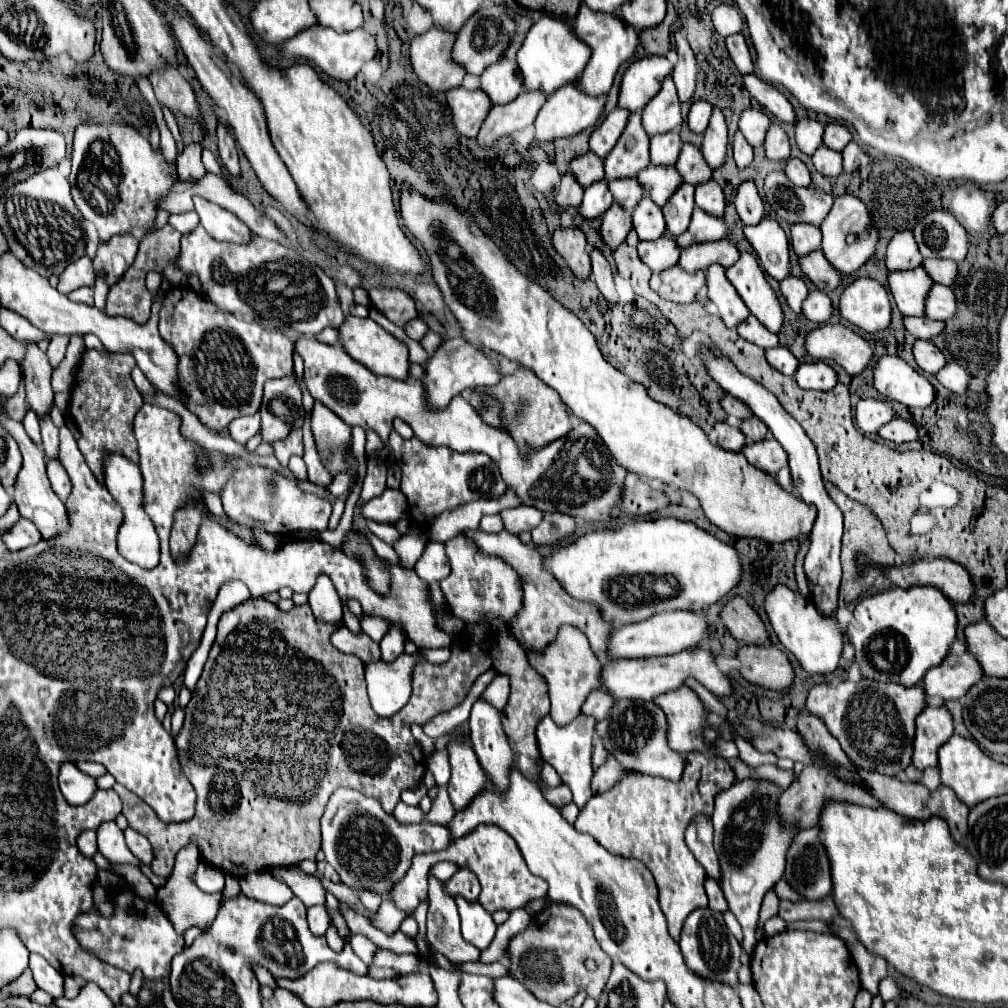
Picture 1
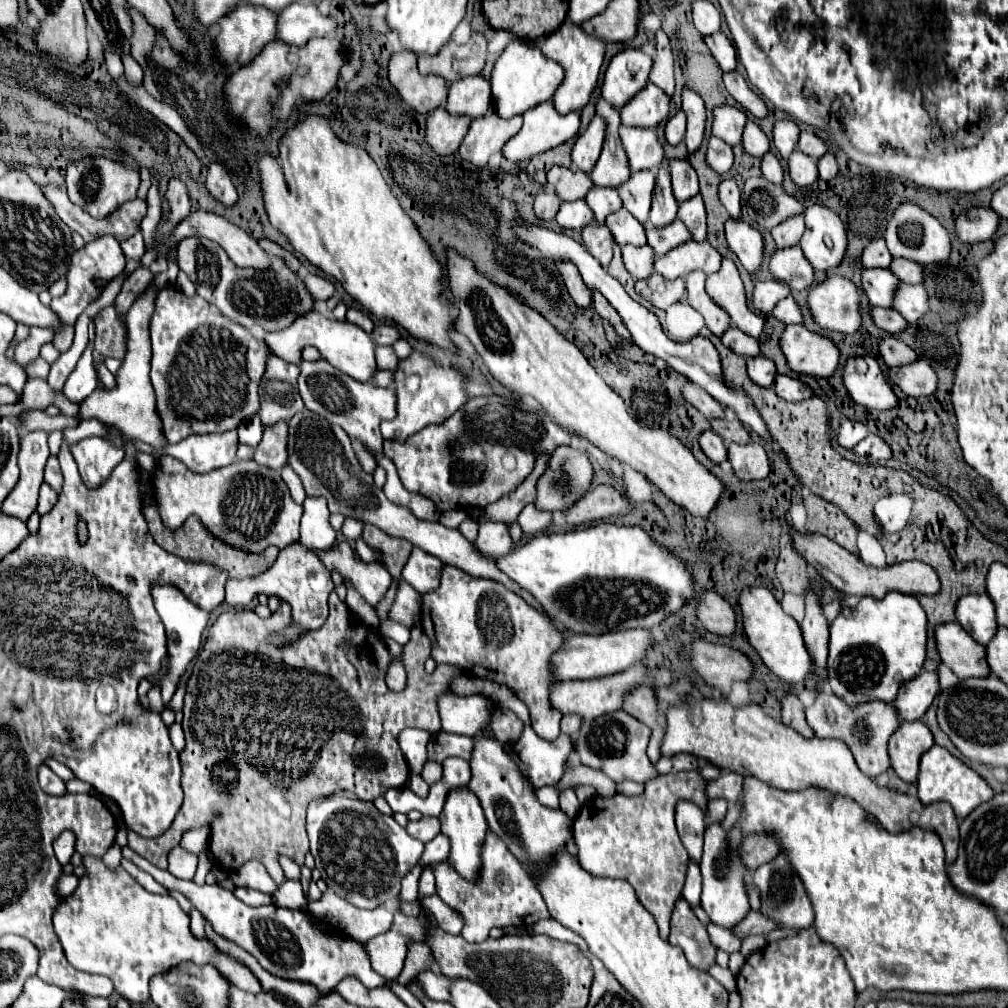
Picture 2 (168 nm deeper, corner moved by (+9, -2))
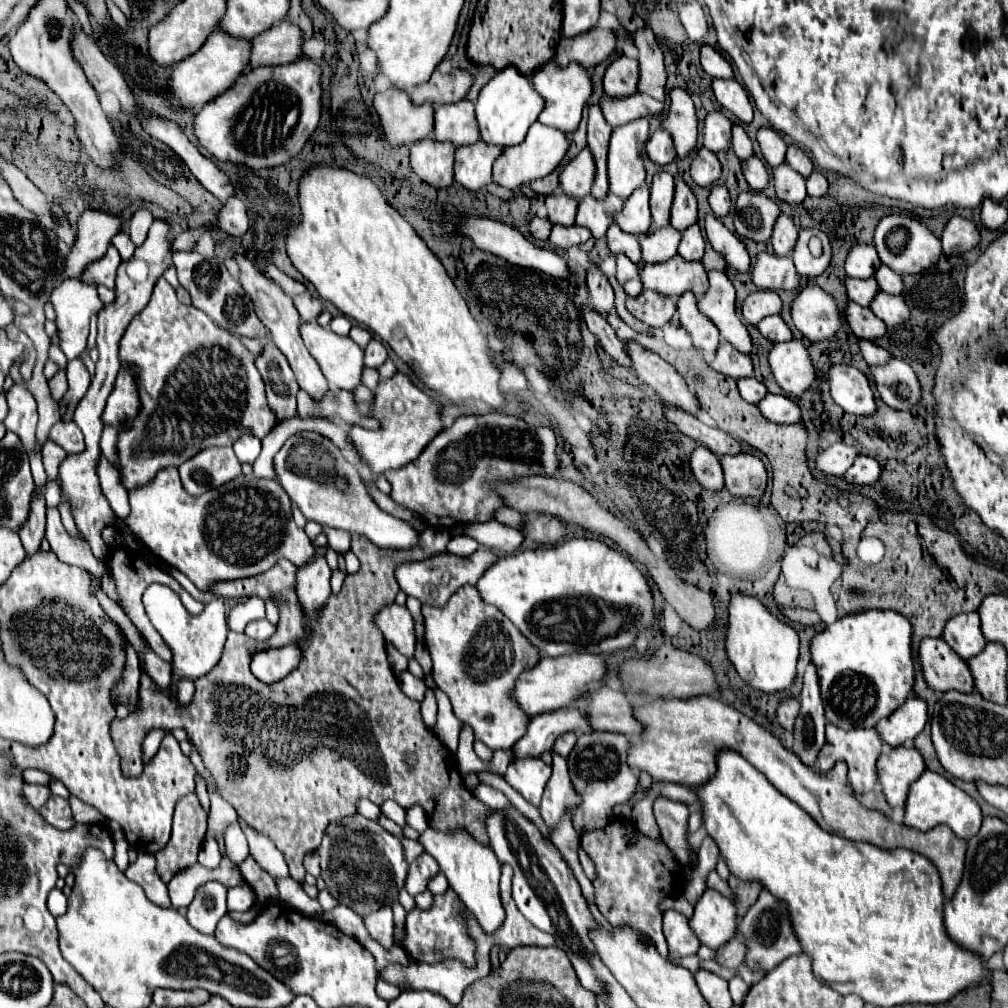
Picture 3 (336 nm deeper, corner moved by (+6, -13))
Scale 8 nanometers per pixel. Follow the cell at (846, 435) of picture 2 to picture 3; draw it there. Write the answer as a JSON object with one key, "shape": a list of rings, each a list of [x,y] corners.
{"shape":[[[838,442],[818,454],[816,468],[826,476],[844,476],[844,472],[852,466],[856,456],[858,452],[854,446]]]}

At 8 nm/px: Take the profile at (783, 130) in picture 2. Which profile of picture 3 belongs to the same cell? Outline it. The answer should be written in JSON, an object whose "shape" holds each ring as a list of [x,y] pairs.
{"shape":[[[760,128],[756,134],[756,140],[760,144],[762,156],[766,160],[768,166],[780,166],[784,162],[784,154],[786,154],[786,142],[782,140],[782,136],[772,130],[772,128]]]}

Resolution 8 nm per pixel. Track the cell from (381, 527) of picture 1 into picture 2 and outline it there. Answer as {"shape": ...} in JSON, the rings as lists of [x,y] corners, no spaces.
{"shape":[[[347,517],[345,519],[345,523],[343,523],[343,535],[351,541],[355,541],[355,539],[359,539],[361,537],[361,533],[363,533],[363,521],[359,521],[359,519],[351,519],[351,517]]]}

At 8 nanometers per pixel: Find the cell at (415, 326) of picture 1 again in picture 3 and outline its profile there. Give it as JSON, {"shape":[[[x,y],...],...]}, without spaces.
{"shape":[[[370,340],[366,350],[364,350],[364,366],[366,368],[378,368],[380,364],[384,364],[384,360],[388,358],[386,346],[380,340]]]}

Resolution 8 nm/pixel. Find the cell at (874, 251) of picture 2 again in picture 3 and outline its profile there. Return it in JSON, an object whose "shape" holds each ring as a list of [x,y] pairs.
{"shape":[[[854,244],[844,262],[844,270],[850,278],[870,278],[878,266],[878,254],[872,244]]]}

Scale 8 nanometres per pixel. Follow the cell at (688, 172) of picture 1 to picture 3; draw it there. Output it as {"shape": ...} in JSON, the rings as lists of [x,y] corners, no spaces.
{"shape":[[[676,180],[676,194],[672,202],[672,214],[670,214],[670,224],[684,232],[688,226],[696,222],[696,198],[692,190],[686,186],[684,180]]]}

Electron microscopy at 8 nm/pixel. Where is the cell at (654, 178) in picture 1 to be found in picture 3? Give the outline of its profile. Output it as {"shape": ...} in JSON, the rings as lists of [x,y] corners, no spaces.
{"shape":[[[648,186],[636,188],[630,198],[624,202],[624,208],[614,214],[614,222],[622,232],[642,234],[650,228],[650,206],[648,206]]]}

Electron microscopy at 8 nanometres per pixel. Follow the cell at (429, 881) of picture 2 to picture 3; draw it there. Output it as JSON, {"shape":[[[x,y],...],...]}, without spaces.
{"shape":[[[440,872],[440,874],[436,874],[430,882],[428,882],[428,890],[432,892],[432,894],[444,894],[446,892],[446,876]]]}

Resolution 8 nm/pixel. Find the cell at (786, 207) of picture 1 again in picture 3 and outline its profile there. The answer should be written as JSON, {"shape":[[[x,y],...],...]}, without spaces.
{"shape":[[[740,192],[730,214],[734,230],[740,238],[764,242],[772,234],[780,208],[762,192]]]}

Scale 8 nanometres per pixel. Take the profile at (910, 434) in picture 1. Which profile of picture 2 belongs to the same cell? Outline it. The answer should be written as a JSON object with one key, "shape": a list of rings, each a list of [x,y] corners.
{"shape":[[[867,435],[853,451],[855,451],[857,455],[861,455],[861,457],[871,457],[873,461],[891,459],[891,457],[893,457],[891,445],[889,445],[887,441],[883,441],[879,435]]]}

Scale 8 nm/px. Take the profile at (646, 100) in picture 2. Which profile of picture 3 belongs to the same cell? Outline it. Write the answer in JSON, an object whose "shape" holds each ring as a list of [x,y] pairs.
{"shape":[[[636,92],[632,96],[624,96],[624,98],[610,98],[604,94],[600,98],[600,108],[610,126],[622,126],[626,122],[632,122],[634,118],[660,114],[664,104],[646,94]]]}

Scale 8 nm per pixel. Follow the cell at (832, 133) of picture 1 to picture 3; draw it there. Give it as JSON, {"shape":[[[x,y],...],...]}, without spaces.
{"shape":[[[790,144],[788,150],[786,150],[786,164],[790,168],[794,168],[798,174],[802,174],[804,178],[808,178],[808,174],[814,170],[814,164],[810,162],[810,156],[794,144]]]}

